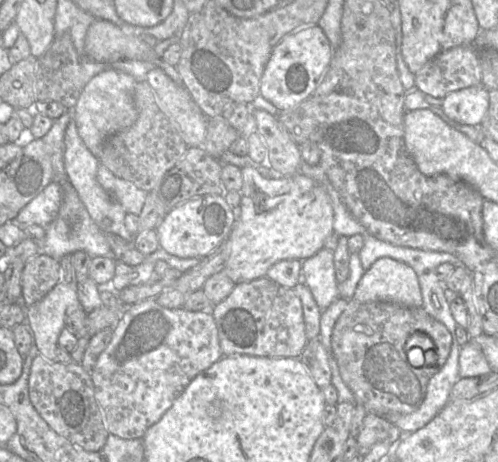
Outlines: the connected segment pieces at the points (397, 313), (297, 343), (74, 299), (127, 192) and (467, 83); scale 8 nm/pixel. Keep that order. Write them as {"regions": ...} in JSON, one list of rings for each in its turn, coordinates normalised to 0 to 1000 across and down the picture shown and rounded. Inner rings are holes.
{"regions":[[[[703,647],[671,703],[665,753],[685,818],[709,851],[715,877],[727,877],[741,894],[775,900],[781,894],[821,896],[843,881],[853,864],[863,818],[900,777],[908,734],[910,727],[898,708],[861,682],[847,665],[815,665],[775,652],[725,654]],[[831,719],[853,721],[869,736],[876,766],[869,792],[833,794],[821,786],[811,747]]],[[[536,600],[474,615],[464,634],[424,669],[448,771],[504,768],[600,775],[618,742],[606,656],[586,623],[568,621]]],[[[116,613],[86,647],[52,669],[52,699],[76,766],[100,781],[114,781],[116,729],[131,710],[135,669],[143,662],[161,662],[153,613]]],[[[205,355],[195,364],[193,387],[205,407],[245,444],[253,461],[281,463],[295,413],[257,390],[235,383]]],[[[924,97],[888,110],[863,128],[833,165],[833,186],[878,212],[968,184],[968,149],[960,106],[952,97]]]]}

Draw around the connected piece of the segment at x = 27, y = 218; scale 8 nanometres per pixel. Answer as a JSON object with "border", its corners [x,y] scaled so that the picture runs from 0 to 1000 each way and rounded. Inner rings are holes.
{"border":[[[102,394],[38,457],[28,476],[90,491],[116,468],[122,439],[122,403],[114,394]]]}

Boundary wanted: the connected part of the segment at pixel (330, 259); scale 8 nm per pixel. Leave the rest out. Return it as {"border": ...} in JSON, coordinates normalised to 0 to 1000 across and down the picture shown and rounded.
{"border":[[[651,535],[627,556],[608,563],[604,589],[604,610],[622,626],[647,673],[683,643],[671,578],[671,541]]]}

